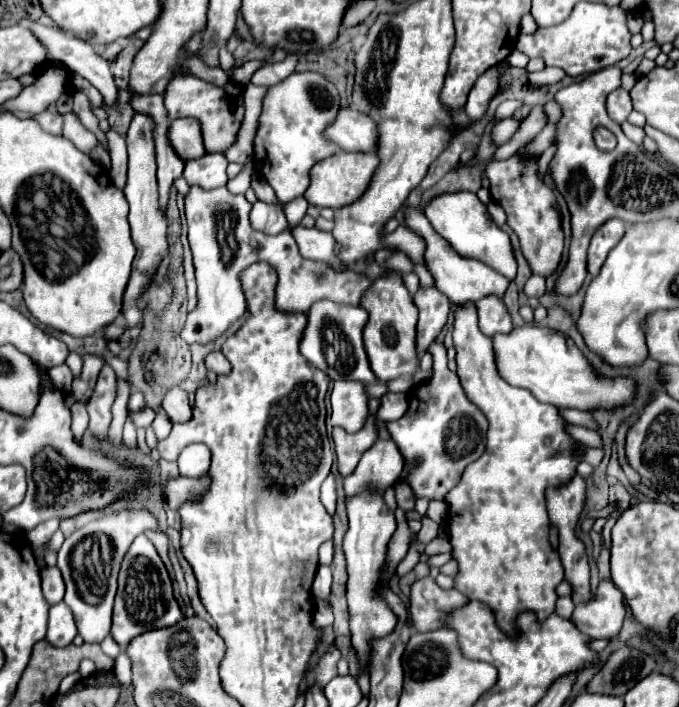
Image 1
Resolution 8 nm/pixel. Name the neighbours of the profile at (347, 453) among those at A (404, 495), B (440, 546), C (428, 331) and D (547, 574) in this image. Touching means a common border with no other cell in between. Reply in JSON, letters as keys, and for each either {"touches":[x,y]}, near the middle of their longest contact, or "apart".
{"A":"apart","B":"apart","C":"apart","D":"apart"}

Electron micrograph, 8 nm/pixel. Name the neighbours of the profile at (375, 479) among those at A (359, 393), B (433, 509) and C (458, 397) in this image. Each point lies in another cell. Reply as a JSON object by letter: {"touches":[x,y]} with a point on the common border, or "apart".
{"A":"apart","B":"apart","C":{"touches":[399,449]}}

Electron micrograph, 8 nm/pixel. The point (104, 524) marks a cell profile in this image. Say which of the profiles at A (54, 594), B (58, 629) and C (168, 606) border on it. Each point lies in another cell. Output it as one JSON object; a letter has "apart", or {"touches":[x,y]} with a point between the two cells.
{"A":{"touches":[63,580]},"B":{"touches":[72,615]},"C":{"touches":[117,582]}}

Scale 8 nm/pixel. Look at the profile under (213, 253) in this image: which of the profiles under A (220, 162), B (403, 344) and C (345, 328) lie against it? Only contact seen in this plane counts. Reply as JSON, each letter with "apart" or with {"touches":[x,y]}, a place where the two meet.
{"A":{"touches":[206,188]},"B":{"touches":[365,293]},"C":{"touches":[332,300]}}

